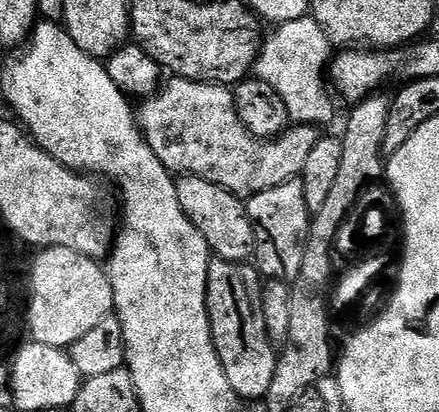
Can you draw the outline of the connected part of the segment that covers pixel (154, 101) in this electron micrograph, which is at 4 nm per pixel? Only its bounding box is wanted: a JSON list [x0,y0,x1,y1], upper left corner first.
[138,79,321,193]

